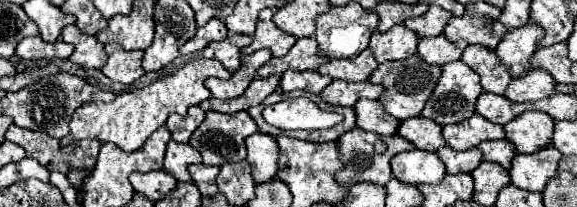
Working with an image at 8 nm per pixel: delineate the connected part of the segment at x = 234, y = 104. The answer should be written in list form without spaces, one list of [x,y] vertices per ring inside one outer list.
[[[268,77],[268,79],[254,79],[250,83],[250,87],[244,91],[242,97],[236,97],[236,99],[216,99],[216,97],[210,97],[206,101],[200,103],[200,107],[204,111],[220,111],[220,113],[236,113],[236,111],[244,111],[244,109],[250,109],[254,105],[260,105],[268,95],[272,95],[276,91],[280,83],[280,77]]]

